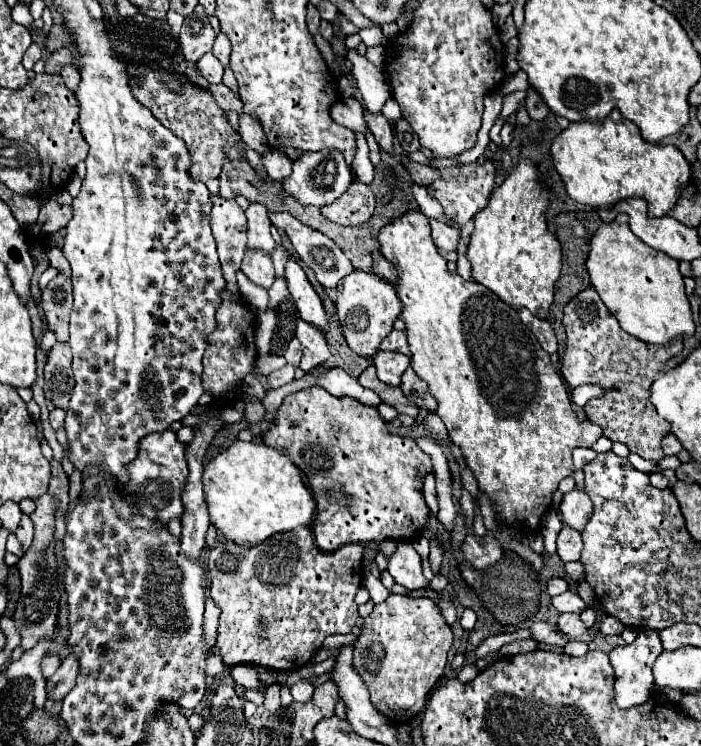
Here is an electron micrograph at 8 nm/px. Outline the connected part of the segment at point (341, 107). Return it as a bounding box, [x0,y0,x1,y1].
[330,98,366,134]

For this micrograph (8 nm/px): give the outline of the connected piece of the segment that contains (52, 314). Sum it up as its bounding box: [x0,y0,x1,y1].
[42,248,72,342]

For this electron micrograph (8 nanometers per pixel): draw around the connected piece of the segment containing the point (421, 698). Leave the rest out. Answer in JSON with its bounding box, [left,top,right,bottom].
[354,594,452,726]

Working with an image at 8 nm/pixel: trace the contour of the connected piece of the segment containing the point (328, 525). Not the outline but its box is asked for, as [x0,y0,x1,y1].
[262,386,434,550]

